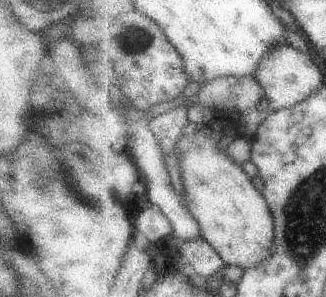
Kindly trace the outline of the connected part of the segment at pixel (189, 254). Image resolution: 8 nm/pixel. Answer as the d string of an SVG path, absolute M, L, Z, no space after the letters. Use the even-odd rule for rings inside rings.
M204 237L180 245L185 263L190 263L201 280L213 277L227 268L223 256Z

